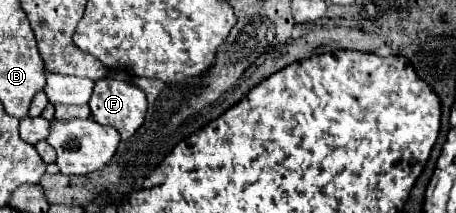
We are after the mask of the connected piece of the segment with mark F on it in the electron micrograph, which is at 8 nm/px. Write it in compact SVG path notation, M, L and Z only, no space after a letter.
M101 79L93 87L89 107L99 125L115 127L121 141L127 141L145 121L147 97L141 89L125 81Z

